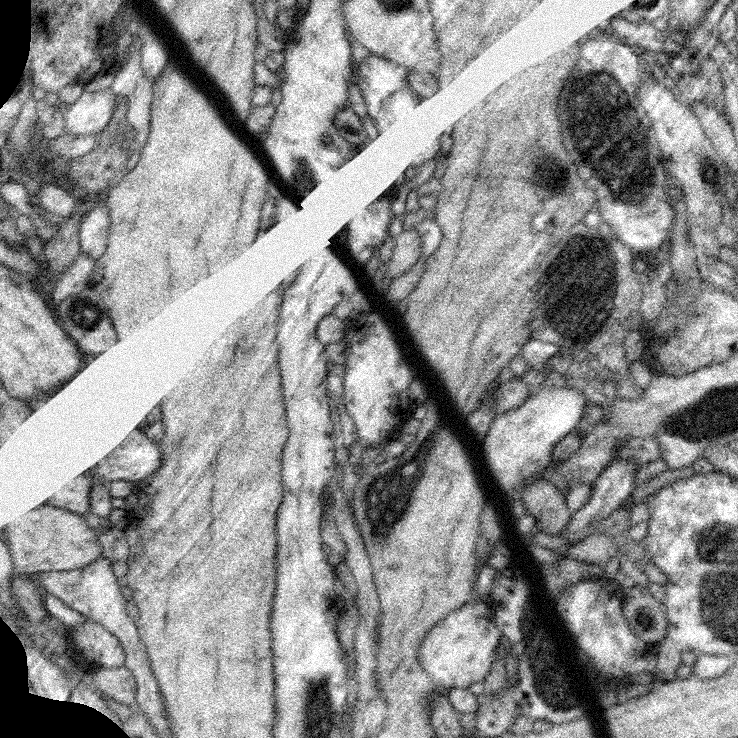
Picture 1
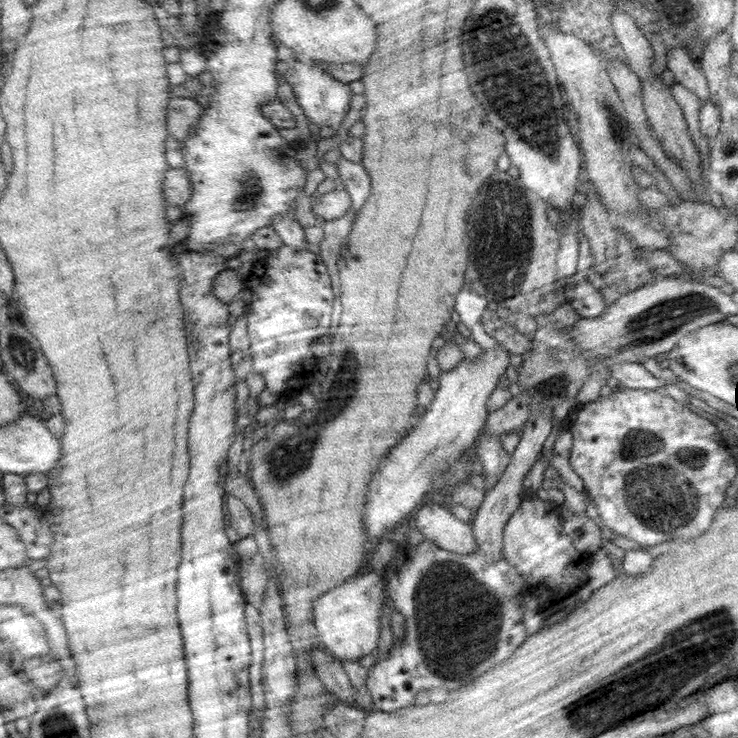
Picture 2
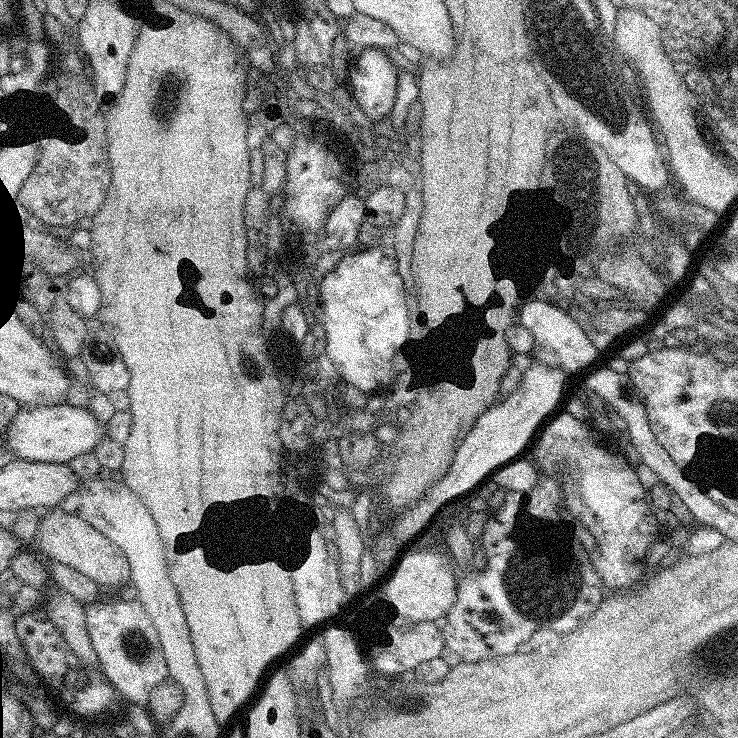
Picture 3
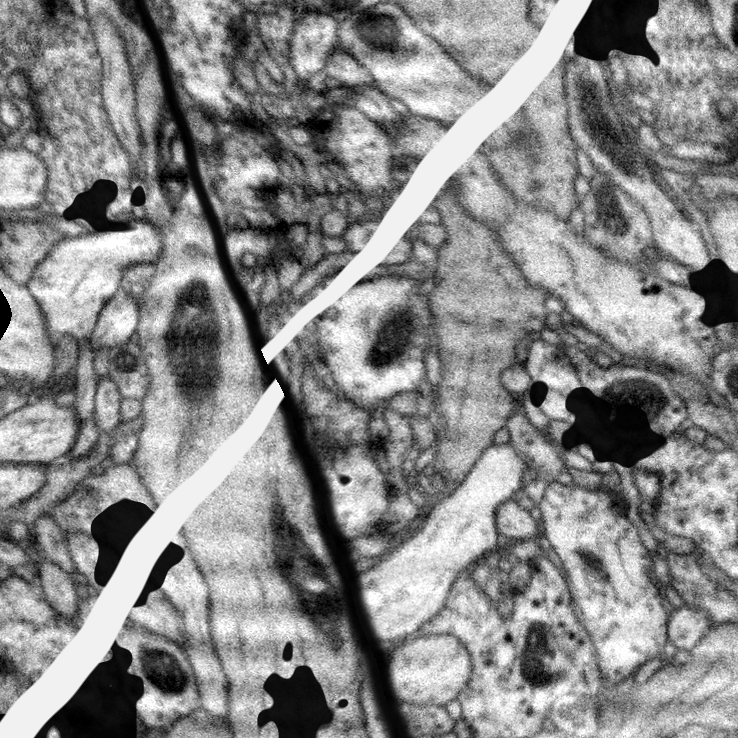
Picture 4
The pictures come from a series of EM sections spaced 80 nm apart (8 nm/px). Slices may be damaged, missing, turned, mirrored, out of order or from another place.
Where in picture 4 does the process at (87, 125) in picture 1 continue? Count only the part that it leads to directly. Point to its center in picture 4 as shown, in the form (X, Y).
(18, 178)

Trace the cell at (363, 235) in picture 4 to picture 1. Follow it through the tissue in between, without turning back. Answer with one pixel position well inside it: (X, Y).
(406, 255)

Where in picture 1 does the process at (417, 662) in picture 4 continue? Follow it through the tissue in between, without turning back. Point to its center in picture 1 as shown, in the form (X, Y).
(458, 652)

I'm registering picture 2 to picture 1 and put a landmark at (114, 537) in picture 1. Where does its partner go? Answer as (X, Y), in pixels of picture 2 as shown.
(33, 532)

